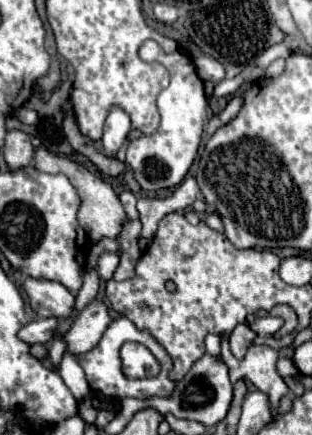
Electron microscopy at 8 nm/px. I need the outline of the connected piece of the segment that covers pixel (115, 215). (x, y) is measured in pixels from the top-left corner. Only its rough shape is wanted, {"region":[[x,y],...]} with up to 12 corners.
{"region":[[45,147],[35,167],[63,173],[83,203],[79,223],[93,241],[117,239],[129,221],[101,177]]}

